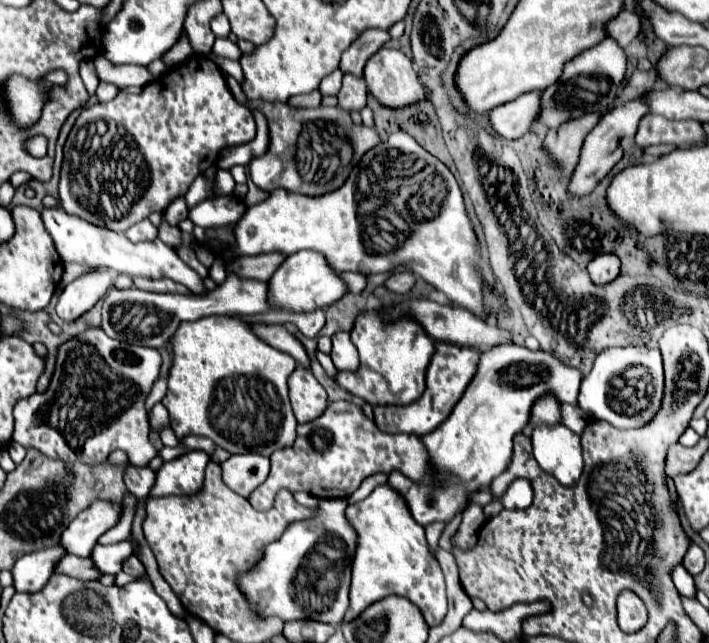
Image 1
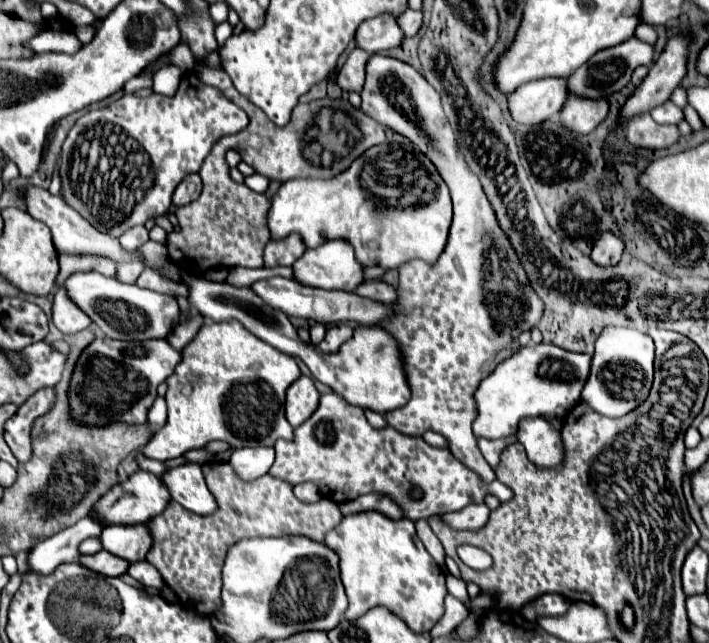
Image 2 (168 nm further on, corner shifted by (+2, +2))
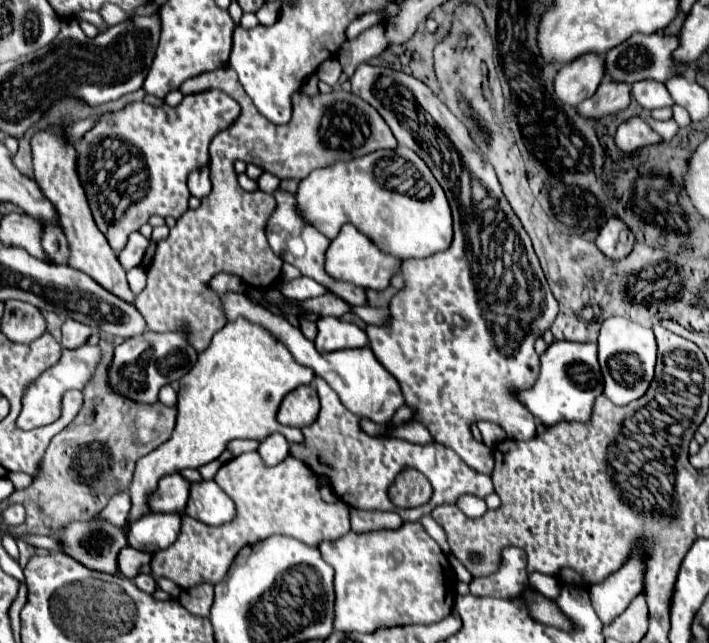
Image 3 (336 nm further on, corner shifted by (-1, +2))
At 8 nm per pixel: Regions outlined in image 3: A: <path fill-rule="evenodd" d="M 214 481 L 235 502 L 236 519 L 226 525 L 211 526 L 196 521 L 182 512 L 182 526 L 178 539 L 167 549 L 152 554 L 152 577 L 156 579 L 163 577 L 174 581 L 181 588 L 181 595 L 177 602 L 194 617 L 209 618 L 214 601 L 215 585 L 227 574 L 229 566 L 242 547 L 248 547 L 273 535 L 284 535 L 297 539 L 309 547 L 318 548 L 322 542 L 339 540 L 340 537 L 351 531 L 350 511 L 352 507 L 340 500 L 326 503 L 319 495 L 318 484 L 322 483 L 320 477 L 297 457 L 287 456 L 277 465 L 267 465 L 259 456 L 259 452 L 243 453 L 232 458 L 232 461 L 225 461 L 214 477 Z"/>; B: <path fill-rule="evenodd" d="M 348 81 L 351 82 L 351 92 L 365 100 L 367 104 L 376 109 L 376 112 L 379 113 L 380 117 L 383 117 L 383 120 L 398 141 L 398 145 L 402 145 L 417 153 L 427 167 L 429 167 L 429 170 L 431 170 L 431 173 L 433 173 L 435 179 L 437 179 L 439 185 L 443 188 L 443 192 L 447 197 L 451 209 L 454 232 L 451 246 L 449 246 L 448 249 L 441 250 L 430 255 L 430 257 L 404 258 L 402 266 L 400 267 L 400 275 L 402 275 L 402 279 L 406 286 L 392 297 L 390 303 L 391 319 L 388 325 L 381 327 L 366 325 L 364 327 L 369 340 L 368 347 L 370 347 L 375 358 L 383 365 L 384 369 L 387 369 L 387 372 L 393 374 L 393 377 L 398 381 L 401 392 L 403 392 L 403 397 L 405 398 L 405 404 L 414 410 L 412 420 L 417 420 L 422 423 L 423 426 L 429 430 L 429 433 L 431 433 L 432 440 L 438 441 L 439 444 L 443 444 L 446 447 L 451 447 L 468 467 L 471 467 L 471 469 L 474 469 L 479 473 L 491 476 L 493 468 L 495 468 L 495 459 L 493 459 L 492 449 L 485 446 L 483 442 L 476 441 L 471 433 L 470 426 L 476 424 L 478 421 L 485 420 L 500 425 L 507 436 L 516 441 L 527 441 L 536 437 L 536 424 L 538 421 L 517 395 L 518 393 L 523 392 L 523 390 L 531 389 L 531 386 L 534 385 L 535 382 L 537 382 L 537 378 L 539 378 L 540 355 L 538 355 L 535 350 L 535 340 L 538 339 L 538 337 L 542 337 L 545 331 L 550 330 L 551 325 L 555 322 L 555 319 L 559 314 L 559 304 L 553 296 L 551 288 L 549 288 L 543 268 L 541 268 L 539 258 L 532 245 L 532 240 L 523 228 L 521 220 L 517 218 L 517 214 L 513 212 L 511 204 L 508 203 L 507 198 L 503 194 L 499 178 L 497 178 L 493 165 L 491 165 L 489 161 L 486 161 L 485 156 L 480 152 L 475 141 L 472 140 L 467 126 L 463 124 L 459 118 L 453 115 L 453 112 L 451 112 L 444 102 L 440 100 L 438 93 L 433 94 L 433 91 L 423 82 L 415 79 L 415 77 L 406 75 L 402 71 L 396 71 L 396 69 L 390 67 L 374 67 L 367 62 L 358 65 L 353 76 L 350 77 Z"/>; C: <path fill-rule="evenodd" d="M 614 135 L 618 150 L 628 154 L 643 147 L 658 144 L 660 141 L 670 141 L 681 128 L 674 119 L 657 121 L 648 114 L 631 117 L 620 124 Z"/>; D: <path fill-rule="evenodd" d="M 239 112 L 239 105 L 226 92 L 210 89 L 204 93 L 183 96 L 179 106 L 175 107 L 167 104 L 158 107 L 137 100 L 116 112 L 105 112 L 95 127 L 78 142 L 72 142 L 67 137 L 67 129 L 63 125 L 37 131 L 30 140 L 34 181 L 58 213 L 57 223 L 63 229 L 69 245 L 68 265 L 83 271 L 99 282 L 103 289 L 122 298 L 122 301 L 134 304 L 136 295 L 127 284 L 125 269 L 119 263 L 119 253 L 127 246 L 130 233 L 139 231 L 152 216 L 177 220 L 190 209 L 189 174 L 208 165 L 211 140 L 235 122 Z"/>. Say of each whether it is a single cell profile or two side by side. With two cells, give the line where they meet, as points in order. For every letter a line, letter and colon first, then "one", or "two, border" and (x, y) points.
A: two, border (214, 585), (204, 582), (181, 590)
B: one
C: two, border (643, 117), (652, 128), (662, 139)
D: two, border (74, 142), (77, 154), (75, 167), (94, 223), (105, 237), (110, 248), (118, 255)

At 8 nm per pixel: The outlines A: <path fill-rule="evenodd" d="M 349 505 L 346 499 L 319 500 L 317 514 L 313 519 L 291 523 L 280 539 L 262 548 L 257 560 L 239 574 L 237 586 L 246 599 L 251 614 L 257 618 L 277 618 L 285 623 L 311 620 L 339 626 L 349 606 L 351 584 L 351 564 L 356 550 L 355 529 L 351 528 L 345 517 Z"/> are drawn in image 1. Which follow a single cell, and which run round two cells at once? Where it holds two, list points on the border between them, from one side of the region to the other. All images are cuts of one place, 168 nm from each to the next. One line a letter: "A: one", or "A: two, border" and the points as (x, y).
A: one

